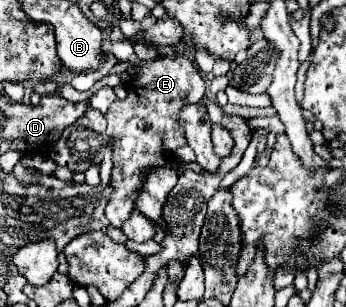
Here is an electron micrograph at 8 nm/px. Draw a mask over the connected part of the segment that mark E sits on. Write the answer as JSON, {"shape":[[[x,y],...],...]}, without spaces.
{"shape":[[[159,55],[155,61],[143,63],[141,73],[125,83],[127,97],[115,99],[105,113],[107,137],[113,141],[113,171],[111,181],[113,197],[105,207],[105,217],[113,227],[121,227],[129,213],[135,209],[135,193],[145,181],[145,173],[151,167],[161,167],[171,161],[173,153],[187,145],[185,129],[179,125],[177,117],[183,105],[199,103],[205,95],[205,79],[183,55]]]}

